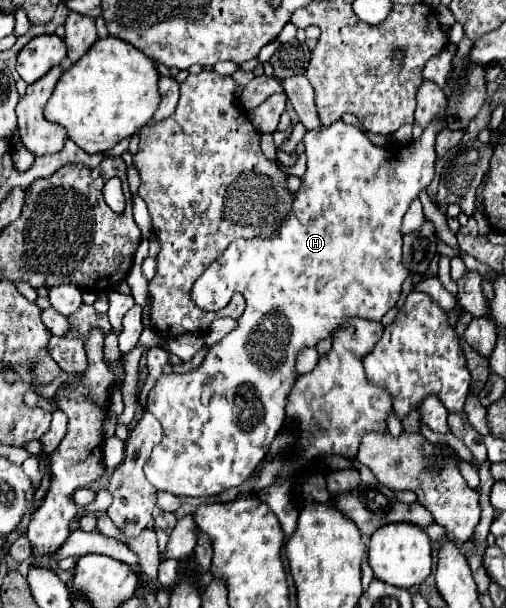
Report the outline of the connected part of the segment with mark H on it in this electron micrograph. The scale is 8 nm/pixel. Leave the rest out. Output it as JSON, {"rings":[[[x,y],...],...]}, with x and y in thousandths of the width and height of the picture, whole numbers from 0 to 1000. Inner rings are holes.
{"rings":[[[881,181],[870,188],[870,194],[854,204],[846,204],[846,211],[838,211],[834,224],[814,234],[810,240],[798,240],[781,247],[767,247],[761,242],[749,242],[731,234],[727,224],[711,214],[700,211],[692,204],[680,204],[676,197],[660,201],[656,207],[632,207],[625,214],[613,214],[601,220],[601,240],[605,240],[605,283],[593,293],[593,313],[577,319],[577,342],[569,349],[569,355],[561,359],[561,365],[553,368],[553,375],[534,388],[534,391],[498,391],[498,395],[462,395],[447,414],[419,434],[407,441],[407,447],[387,461],[387,467],[379,470],[379,493],[399,507],[399,510],[439,510],[462,480],[474,480],[486,490],[486,510],[482,516],[466,526],[466,539],[458,546],[451,546],[431,566],[423,566],[403,595],[372,612],[372,615],[324,615],[308,635],[300,638],[300,645],[292,648],[292,674],[312,688],[312,694],[320,697],[324,717],[316,724],[316,730],[300,740],[296,757],[285,766],[289,786],[300,799],[308,799],[312,806],[348,813],[348,816],[427,816],[435,809],[443,809],[447,803],[458,799],[474,799],[482,789],[494,786],[494,780],[506,773],[506,766],[522,757],[522,750],[534,740],[538,724],[545,720],[545,714],[553,711],[561,688],[565,688],[565,658],[569,648],[581,635],[581,595],[593,576],[625,569],[632,559],[660,553],[660,546],[692,523],[723,523],[723,526],[755,526],[755,520],[783,503],[791,480],[794,480],[794,467],[798,461],[814,451],[798,431],[794,431],[794,359],[802,352],[802,345],[810,342],[814,329],[826,326],[830,313],[838,313],[854,293],[858,293],[858,273],[862,273],[862,224],[881,211]]]}

